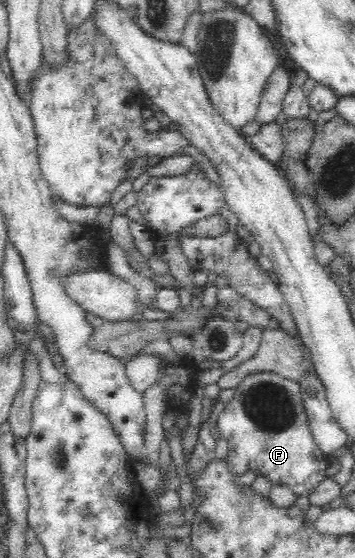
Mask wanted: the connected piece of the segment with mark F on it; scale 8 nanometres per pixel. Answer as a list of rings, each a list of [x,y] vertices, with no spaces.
[[[257,371],[242,379],[234,390],[233,398],[226,403],[218,420],[221,438],[225,439],[229,446],[229,471],[237,475],[254,471],[258,476],[267,478],[272,485],[286,485],[295,496],[308,497],[317,483],[327,478],[327,459],[314,441],[300,384],[277,373]]]

